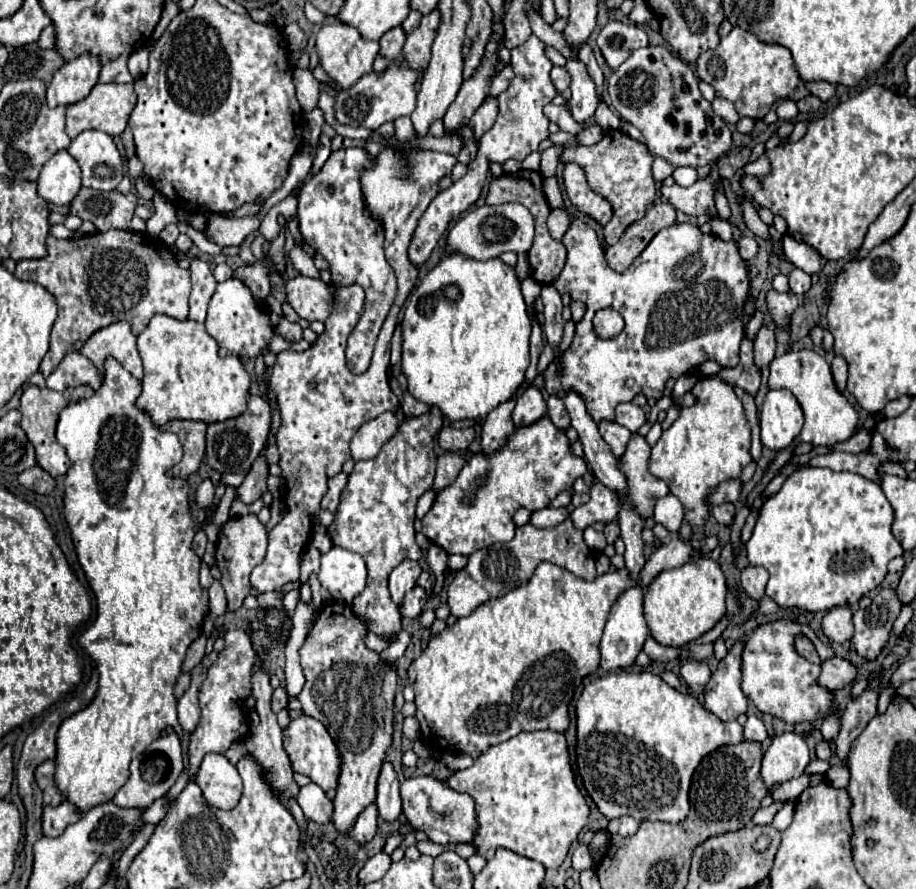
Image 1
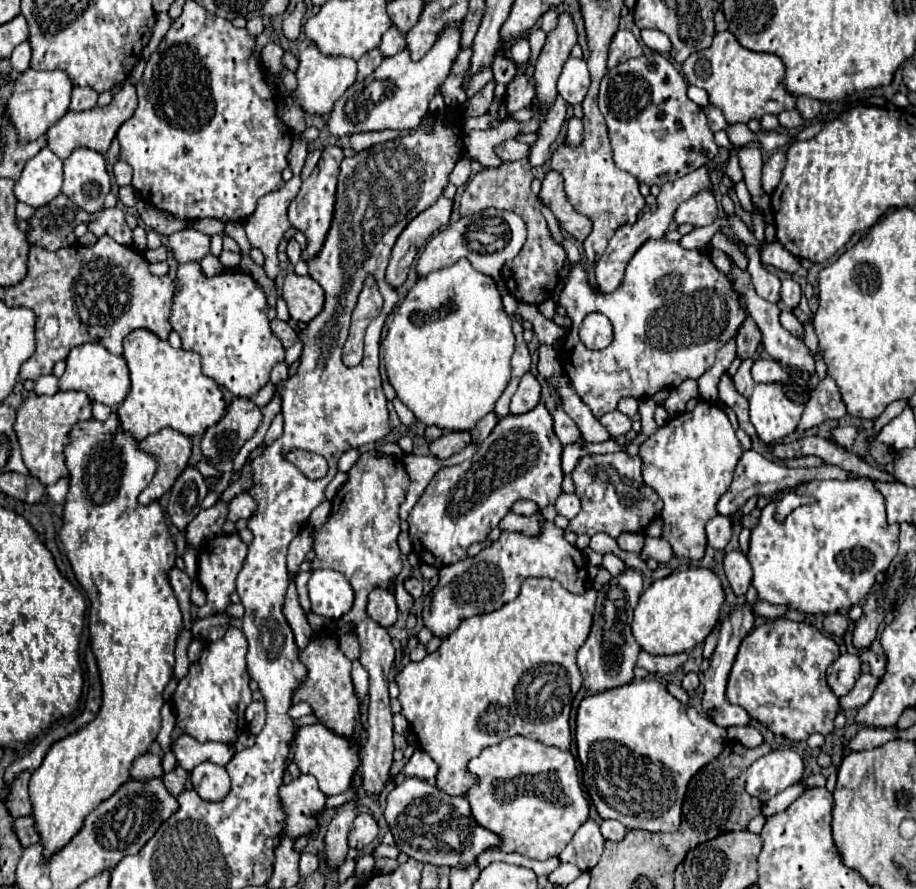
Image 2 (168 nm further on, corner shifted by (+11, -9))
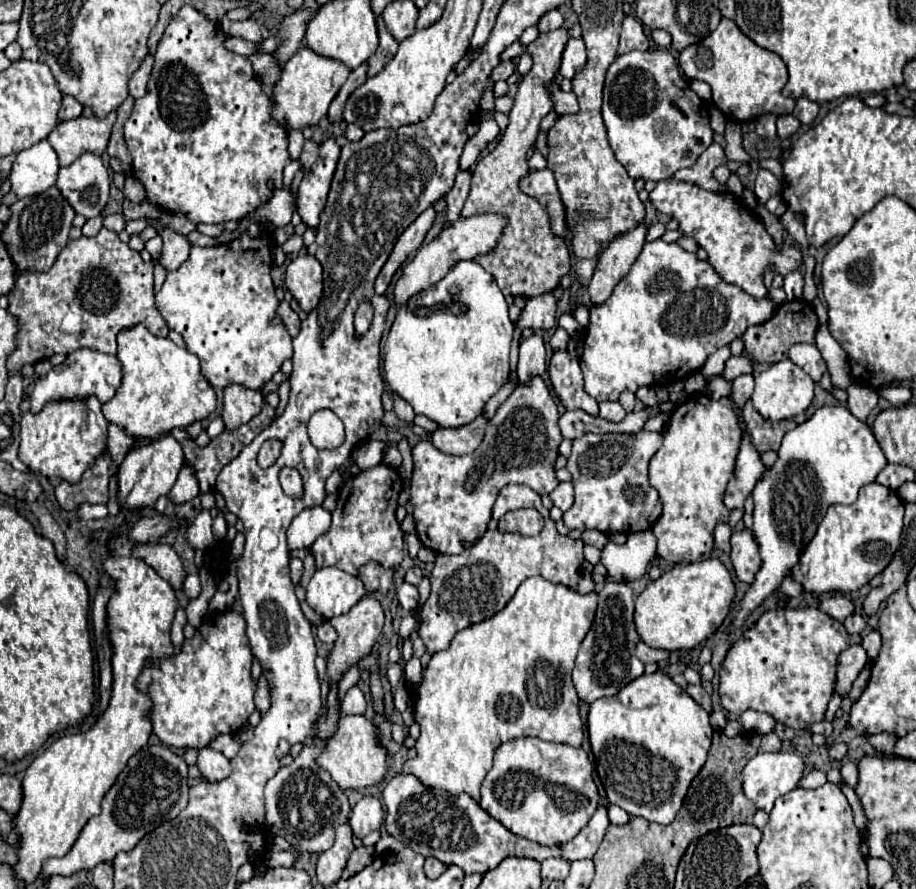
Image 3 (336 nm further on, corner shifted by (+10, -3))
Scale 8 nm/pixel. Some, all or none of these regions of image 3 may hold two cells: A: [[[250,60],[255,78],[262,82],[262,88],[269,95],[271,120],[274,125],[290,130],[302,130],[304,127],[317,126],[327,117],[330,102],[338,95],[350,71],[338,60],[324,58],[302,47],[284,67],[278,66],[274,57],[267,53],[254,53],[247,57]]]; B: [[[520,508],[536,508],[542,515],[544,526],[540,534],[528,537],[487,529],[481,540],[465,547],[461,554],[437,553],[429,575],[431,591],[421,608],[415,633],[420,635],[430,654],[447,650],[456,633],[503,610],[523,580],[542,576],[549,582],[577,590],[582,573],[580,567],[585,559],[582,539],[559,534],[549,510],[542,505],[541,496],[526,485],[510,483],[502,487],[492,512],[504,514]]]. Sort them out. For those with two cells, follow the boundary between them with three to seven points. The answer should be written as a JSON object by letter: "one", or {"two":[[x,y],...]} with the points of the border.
{"A":{"two":[[281,67],[279,78],[273,84],[270,95]]},"B":"one"}

